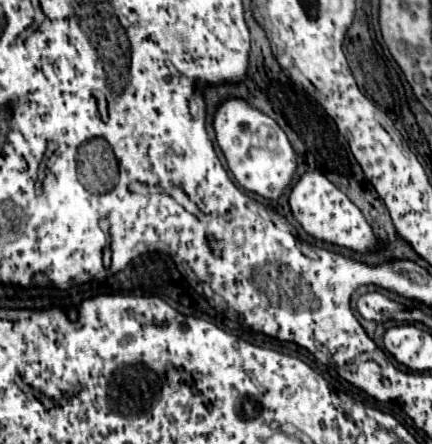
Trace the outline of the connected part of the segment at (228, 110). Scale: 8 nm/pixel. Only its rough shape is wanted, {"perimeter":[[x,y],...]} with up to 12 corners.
{"perimeter":[[243,97],[213,129],[243,189],[279,199],[297,155],[275,119]]}

